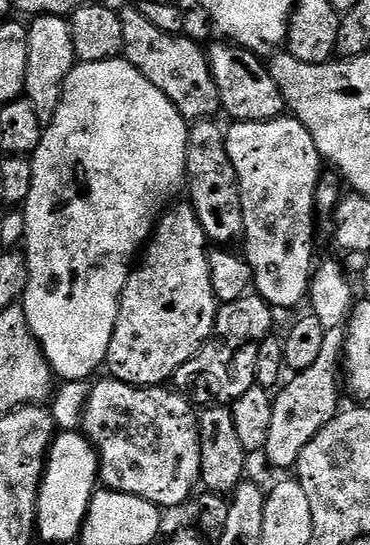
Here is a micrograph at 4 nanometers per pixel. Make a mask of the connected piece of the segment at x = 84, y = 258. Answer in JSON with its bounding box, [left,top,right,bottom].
[21,57,189,382]

